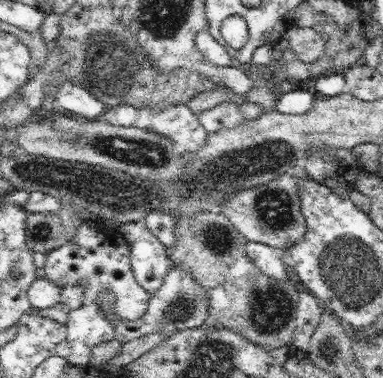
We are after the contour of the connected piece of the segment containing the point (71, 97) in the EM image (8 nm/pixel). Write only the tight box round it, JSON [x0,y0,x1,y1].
[56,81,107,120]

